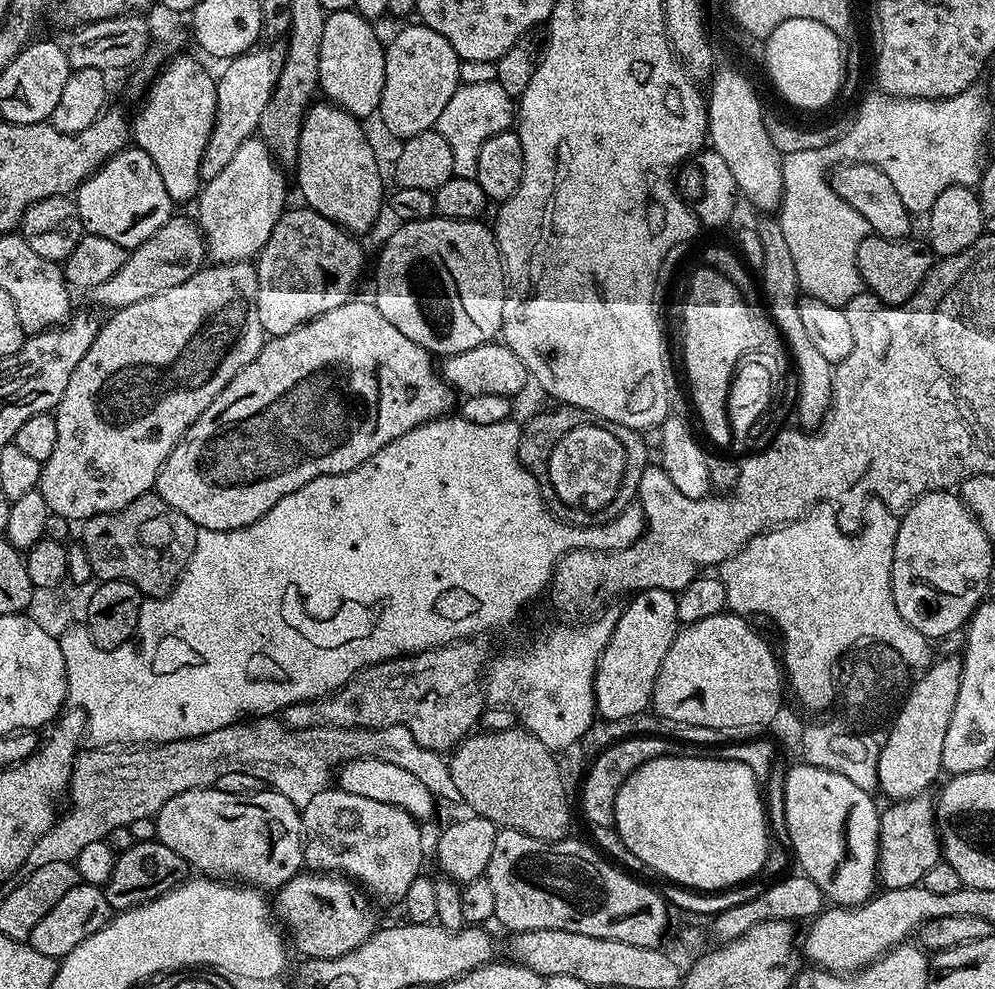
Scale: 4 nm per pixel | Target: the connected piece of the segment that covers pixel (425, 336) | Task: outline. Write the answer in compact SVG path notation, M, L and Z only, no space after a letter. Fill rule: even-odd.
M433 218L422 222L401 223L400 229L389 238L384 244L384 249L380 252L380 257L376 260L376 297L374 303L378 310L382 310L382 315L392 323L401 334L406 334L410 342L418 342L433 357L443 358L462 354L462 350L474 350L474 346L491 344L501 335L504 327L504 293L506 291L506 281L504 279L504 262L500 259L500 247L496 245L496 233L491 227L488 228L480 220L446 220L443 218Z

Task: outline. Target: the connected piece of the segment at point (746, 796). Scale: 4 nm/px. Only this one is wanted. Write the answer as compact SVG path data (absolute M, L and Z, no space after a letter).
M707 754L698 757L686 756L662 756L648 761L644 765L638 766L633 773L630 773L617 791L616 801L614 802L614 818L616 833L626 842L630 854L642 858L644 865L653 873L661 872L666 879L672 880L673 885L683 886L689 890L703 890L714 892L743 885L753 878L761 875L761 868L766 860L768 847L770 845L769 819L766 815L766 800L762 795L762 784L754 776L750 767L738 761L719 761L718 758L710 758Z

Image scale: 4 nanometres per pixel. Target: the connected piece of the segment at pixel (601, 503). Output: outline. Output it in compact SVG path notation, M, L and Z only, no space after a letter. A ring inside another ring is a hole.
M580 426L568 431L554 446L546 480L560 501L597 513L613 503L624 480L624 472L625 448L615 438L612 430L609 427Z

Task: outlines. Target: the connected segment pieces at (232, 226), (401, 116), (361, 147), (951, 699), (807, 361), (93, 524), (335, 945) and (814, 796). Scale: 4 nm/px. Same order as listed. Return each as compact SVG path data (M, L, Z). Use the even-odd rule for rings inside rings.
M253 138L242 142L234 158L218 173L218 178L201 187L198 223L204 231L207 255L215 263L233 264L235 260L251 261L259 256L270 238L270 230L274 230L289 203L288 188L280 172L283 172L281 165L276 163L264 141Z
M413 22L404 28L384 49L386 78L380 99L378 117L388 132L399 138L422 134L435 129L438 116L456 88L460 87L460 55L434 30Z
M313 103L304 119L294 165L296 184L307 207L330 218L349 234L368 232L375 226L380 208L382 212L386 204L386 188L384 192L376 152L357 117L336 104L323 103Z
M959 655L944 656L928 665L915 677L904 697L900 711L891 721L888 737L879 745L877 762L879 791L889 796L889 801L903 802L915 796L925 795L928 787L942 776L942 745L946 742L946 730L950 730L950 714L954 714L954 702L958 702L958 686L962 682L962 659Z
M760 218L754 227L758 238L762 238L762 258L764 264L758 269L758 284L762 296L768 299L766 312L776 323L777 330L783 336L790 353L790 360L796 363L796 416L799 427L804 430L819 429L820 423L832 405L832 374L834 366L826 362L825 356L814 346L810 333L802 323L800 302L802 293L798 282L798 270L794 270L794 257L790 254L790 245L786 242L786 234L782 234L779 219Z
M150 491L134 498L122 510L83 521L78 528L78 540L84 545L97 581L125 580L140 591L141 597L159 598L172 591L187 568L190 554L194 554L197 531L186 514L174 510L155 491Z
M302 870L282 885L275 896L275 919L286 929L291 947L296 947L300 956L309 960L329 960L350 954L350 950L371 938L378 927L368 905L369 897L343 874Z
M805 762L793 763L787 771L785 778L785 818L786 826L789 828L789 845L791 851L794 853L794 860L800 863L799 871L803 875L809 876L811 880L818 886L818 890L822 890L822 894L833 905L836 906L859 906L865 904L866 901L871 900L878 888L878 873L876 871L876 863L880 857L880 814L881 809L876 808L873 793L866 790L859 789L854 786L853 782L844 778L841 774L836 774L832 770L820 769L818 766L810 765Z

